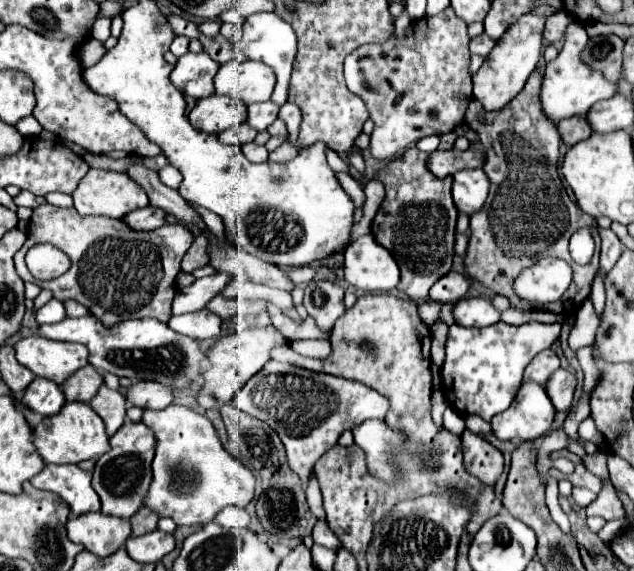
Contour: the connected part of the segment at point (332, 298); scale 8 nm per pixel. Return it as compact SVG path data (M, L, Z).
M311 281L305 287L303 305L309 317L313 317L317 327L325 333L331 333L335 321L347 311L343 303L343 289L329 281Z

